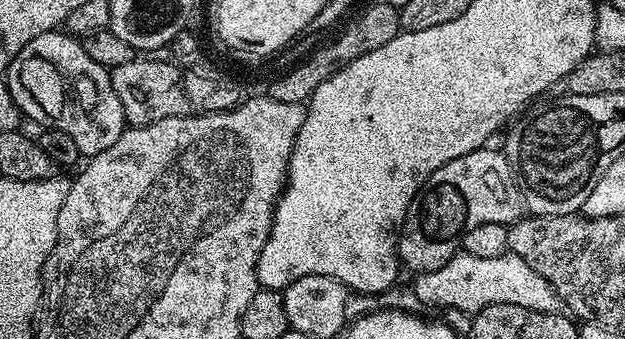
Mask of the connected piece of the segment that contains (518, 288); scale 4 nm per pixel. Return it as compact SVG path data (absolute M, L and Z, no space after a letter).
M457 254L433 272L421 272L415 277L412 288L416 291L416 296L424 304L433 304L440 309L456 308L469 314L482 311L491 304L513 304L514 306L526 306L530 310L539 312L559 312L565 311L564 300L522 258L511 254L505 254L498 258L474 258L467 254Z

